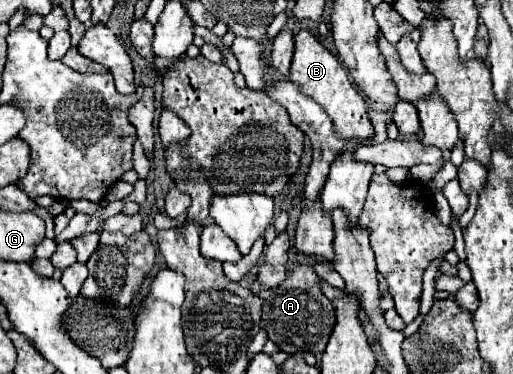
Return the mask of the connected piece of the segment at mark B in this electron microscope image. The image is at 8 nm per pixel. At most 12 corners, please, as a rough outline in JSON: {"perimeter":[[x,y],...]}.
{"perimeter":[[311,30],[295,36],[289,80],[341,138],[369,138],[365,100]]}

